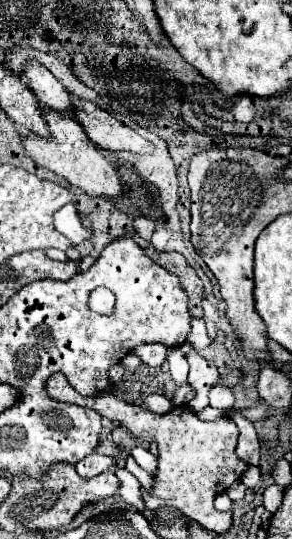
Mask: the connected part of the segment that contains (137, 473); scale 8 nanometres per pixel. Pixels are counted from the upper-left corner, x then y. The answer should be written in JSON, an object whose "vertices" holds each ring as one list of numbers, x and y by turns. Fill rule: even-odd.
{"vertices":[[129,456,126,461,125,468,130,471,139,481,142,489,148,493,152,489,153,478,144,469,142,469,134,460,132,456]]}

